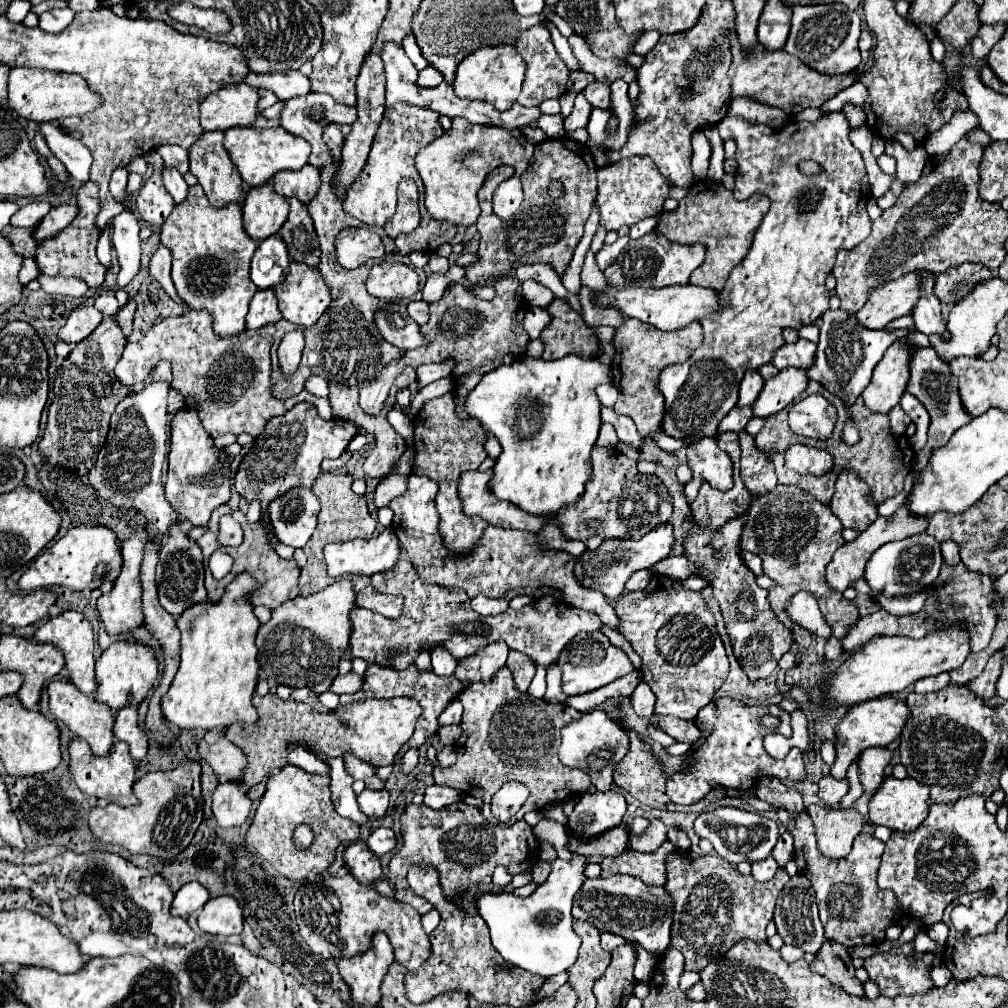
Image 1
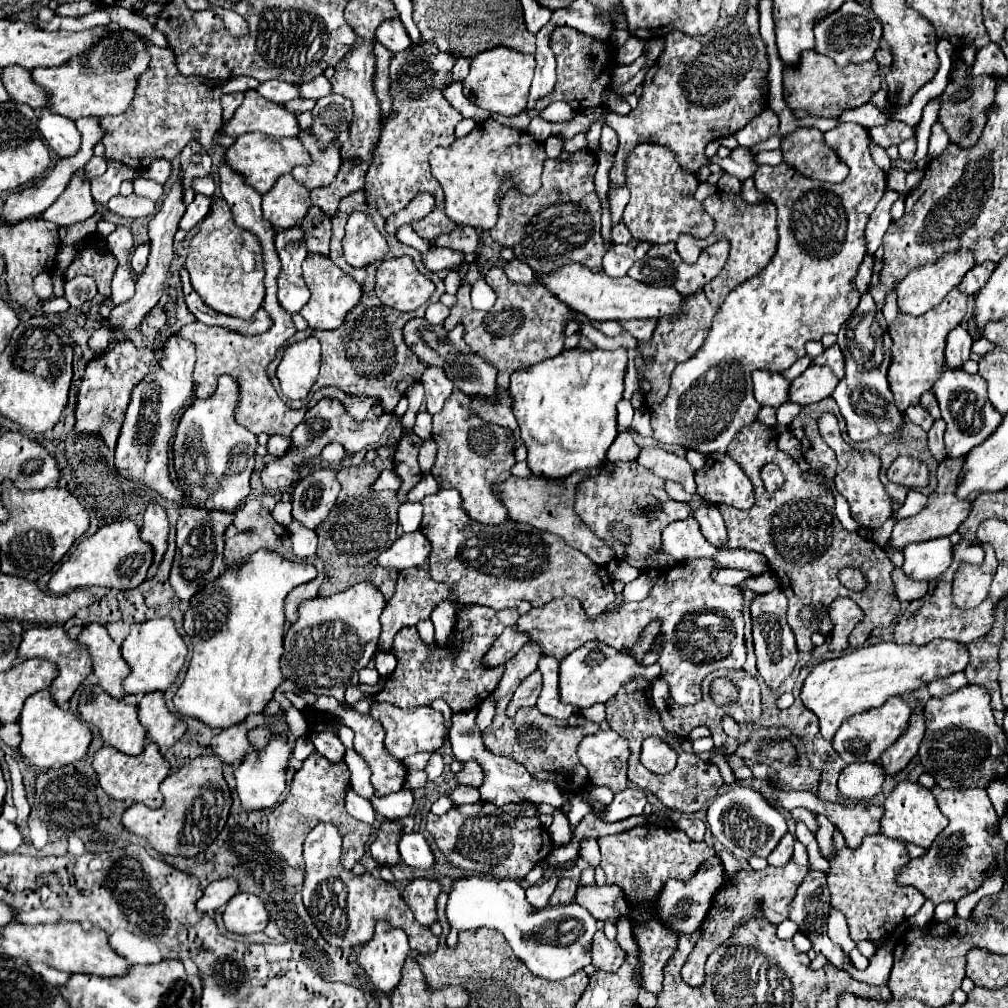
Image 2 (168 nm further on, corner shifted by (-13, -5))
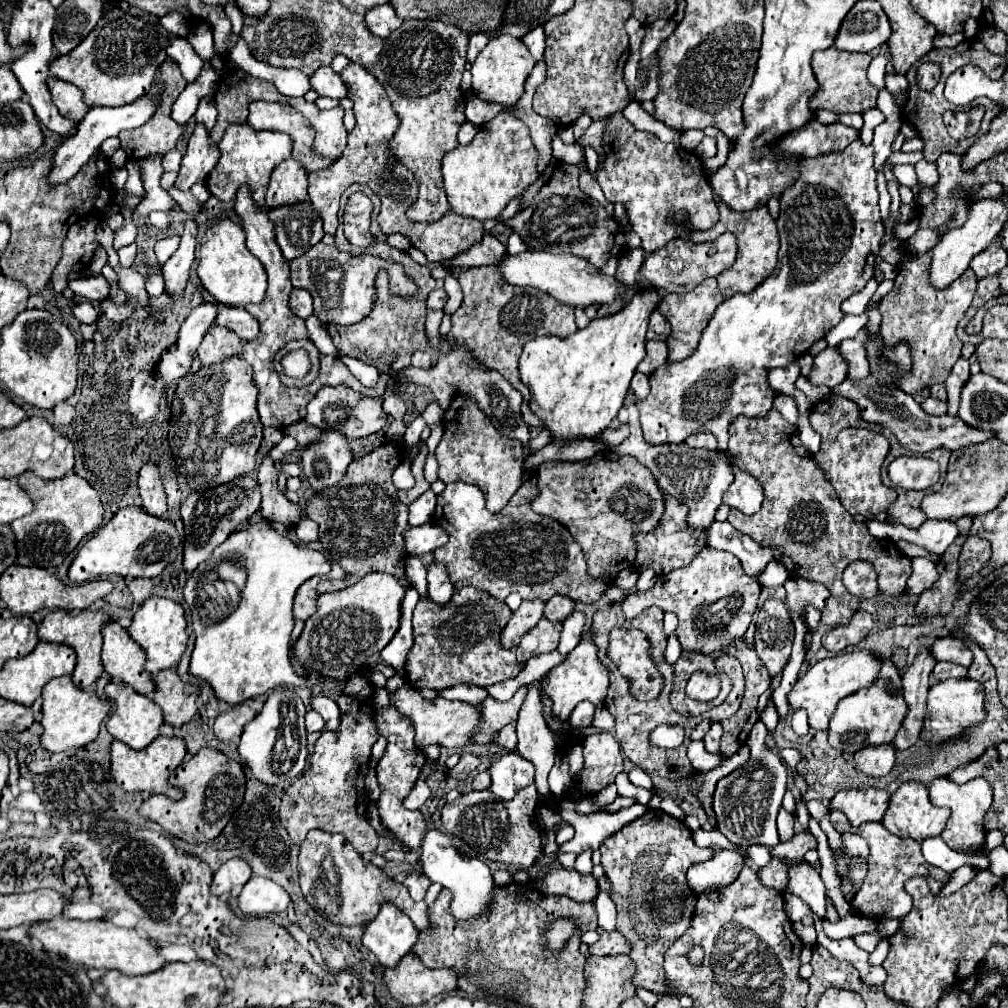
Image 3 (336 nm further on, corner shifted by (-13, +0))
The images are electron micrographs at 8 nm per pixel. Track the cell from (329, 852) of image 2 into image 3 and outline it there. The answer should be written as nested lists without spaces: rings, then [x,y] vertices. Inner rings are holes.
[[[310,830],[302,842],[298,856],[300,870],[300,888],[308,904],[328,922],[340,926],[364,926],[372,922],[378,914],[378,908],[384,902],[398,906],[414,922],[418,932],[428,930],[428,914],[424,902],[414,902],[404,884],[394,882],[384,870],[364,864],[362,856],[354,852],[348,840],[342,834],[330,834],[324,830]]]

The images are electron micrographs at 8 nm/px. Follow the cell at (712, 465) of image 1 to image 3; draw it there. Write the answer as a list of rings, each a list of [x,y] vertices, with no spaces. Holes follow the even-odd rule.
[[[734,466],[734,482],[724,494],[724,504],[740,510],[742,514],[756,514],[762,504],[762,486],[748,472]]]

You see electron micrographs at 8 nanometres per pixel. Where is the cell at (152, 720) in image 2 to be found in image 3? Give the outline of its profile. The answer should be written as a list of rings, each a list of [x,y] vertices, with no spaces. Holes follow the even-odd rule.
[[[174,670],[154,674],[156,690],[152,694],[154,704],[158,704],[164,712],[164,724],[172,728],[180,728],[190,722],[196,714],[196,696],[198,688],[192,684],[184,684]],[[196,694],[196,696],[194,696]]]

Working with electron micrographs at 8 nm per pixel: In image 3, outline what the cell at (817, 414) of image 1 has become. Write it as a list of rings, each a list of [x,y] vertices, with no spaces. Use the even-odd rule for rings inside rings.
[[[846,428],[846,430],[842,430],[838,434],[834,444],[820,444],[820,450],[814,456],[820,462],[820,466],[826,470],[828,480],[834,486],[842,506],[850,514],[862,514],[862,516],[866,516],[870,520],[884,522],[886,514],[888,514],[888,506],[896,500],[896,490],[884,486],[882,480],[880,480],[880,466],[882,466],[886,454],[888,454],[888,440],[884,436],[880,436],[878,432],[872,432],[872,430],[866,430],[866,428]]]

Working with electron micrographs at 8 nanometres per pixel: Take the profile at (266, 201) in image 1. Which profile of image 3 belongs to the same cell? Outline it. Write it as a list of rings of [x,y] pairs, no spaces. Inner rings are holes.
[[[284,160],[270,176],[266,192],[266,208],[280,208],[286,204],[302,204],[308,198],[308,174],[296,160]]]

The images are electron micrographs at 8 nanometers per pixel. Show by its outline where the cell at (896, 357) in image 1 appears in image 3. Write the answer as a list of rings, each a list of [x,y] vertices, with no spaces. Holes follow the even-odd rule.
[[[930,252],[912,256],[910,260],[902,262],[902,272],[896,276],[894,288],[880,300],[884,344],[894,346],[898,342],[904,342],[910,348],[912,368],[902,376],[902,380],[898,380],[898,388],[914,396],[914,400],[918,402],[930,396],[928,392],[932,384],[942,384],[946,380],[950,368],[954,366],[954,360],[958,360],[962,340],[956,336],[956,326],[970,308],[976,288],[976,276],[966,270],[946,290],[936,290],[928,282],[928,264]]]

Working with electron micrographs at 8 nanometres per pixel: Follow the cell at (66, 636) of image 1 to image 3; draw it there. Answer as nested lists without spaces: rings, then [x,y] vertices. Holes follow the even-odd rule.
[[[108,622],[102,628],[102,664],[104,672],[112,676],[112,680],[120,680],[130,686],[134,692],[144,696],[152,696],[154,682],[148,672],[144,672],[146,654],[130,640],[126,628],[118,622]]]

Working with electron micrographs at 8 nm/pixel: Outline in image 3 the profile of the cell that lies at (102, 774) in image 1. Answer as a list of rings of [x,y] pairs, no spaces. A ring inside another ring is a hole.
[[[158,736],[152,744],[148,744],[142,750],[134,750],[118,740],[112,742],[110,746],[110,772],[116,780],[118,786],[122,786],[126,792],[150,792],[150,794],[164,794],[172,800],[180,800],[182,794],[178,788],[168,784],[168,776],[180,766],[182,758],[186,754],[186,744],[182,738],[164,738]]]

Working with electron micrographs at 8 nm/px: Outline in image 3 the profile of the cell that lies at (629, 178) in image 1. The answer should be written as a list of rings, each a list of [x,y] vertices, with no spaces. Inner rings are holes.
[[[616,112],[606,126],[604,152],[606,160],[598,174],[598,184],[610,202],[624,204],[630,226],[642,238],[646,252],[654,252],[686,232],[710,230],[718,222],[714,190],[706,180],[702,160],[694,152],[660,142],[652,132],[636,130],[622,112]],[[678,210],[686,210],[688,222],[670,224]]]

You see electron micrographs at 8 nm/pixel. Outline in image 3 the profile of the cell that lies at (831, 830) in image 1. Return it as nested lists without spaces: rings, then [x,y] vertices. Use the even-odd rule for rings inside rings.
[[[852,788],[840,790],[830,800],[830,810],[840,810],[848,816],[850,824],[858,828],[866,822],[880,822],[888,808],[888,794],[878,788]]]

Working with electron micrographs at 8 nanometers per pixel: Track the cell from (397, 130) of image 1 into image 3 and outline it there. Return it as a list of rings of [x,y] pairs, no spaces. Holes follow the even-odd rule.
[[[406,20],[398,32],[386,38],[382,60],[370,70],[384,86],[400,118],[400,128],[390,140],[388,154],[404,164],[418,182],[418,198],[406,210],[412,222],[438,222],[450,210],[442,184],[440,158],[458,146],[456,134],[466,120],[466,104],[460,92],[466,44],[468,36],[456,26],[446,26],[436,20]]]

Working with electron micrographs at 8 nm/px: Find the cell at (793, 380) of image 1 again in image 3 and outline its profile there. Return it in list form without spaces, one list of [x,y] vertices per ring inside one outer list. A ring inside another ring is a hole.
[[[826,348],[818,356],[814,356],[808,380],[814,386],[834,388],[846,378],[846,370],[846,362],[842,360],[842,356],[838,356],[836,348]]]

